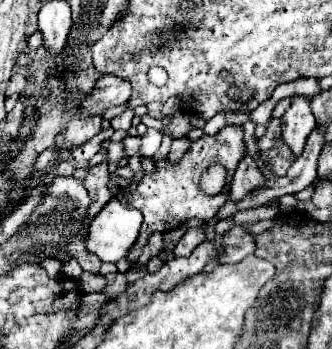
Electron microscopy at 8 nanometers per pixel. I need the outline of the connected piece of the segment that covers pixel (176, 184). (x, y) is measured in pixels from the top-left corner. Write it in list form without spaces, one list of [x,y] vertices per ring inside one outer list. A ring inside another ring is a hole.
[[[225,126],[219,130],[215,136],[203,136],[195,142],[191,142],[191,148],[185,152],[185,156],[177,164],[169,164],[165,160],[155,162],[157,172],[155,174],[145,174],[141,184],[137,184],[129,194],[125,194],[125,202],[137,210],[143,212],[143,226],[141,226],[141,236],[137,238],[137,244],[129,250],[127,262],[135,264],[137,258],[141,256],[141,248],[147,244],[149,236],[153,232],[169,232],[177,228],[179,224],[197,218],[197,220],[211,220],[217,210],[227,202],[227,194],[219,196],[203,196],[199,190],[199,176],[207,166],[211,164],[223,164],[229,170],[229,178],[235,174],[235,168],[239,160],[245,156],[245,142],[243,142],[243,128],[241,126]]]

